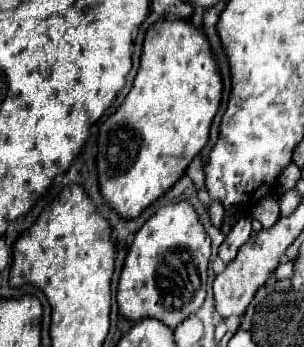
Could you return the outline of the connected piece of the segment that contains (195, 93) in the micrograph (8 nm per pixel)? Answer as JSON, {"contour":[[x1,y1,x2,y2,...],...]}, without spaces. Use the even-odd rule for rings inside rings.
{"contour":[[163,20,147,30,141,66,135,76,133,88,127,94,119,110,105,120,99,128,99,152,97,152,97,174,99,190,121,218,137,218,149,204,159,200,173,184,185,174,191,160,203,150,209,140,211,120,219,110,221,102,221,74,213,58,207,36,185,20]]}

